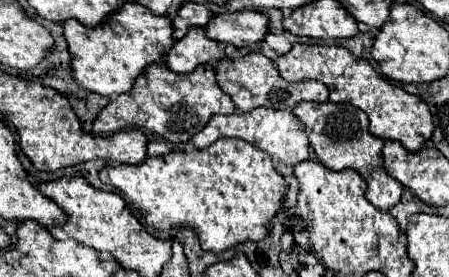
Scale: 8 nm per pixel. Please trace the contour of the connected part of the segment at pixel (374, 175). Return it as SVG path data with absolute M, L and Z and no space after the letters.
M300 102L292 108L292 112L304 122L310 146L314 148L318 160L324 166L328 166L330 170L344 170L344 168L356 170L368 182L366 198L380 210L390 210L400 200L404 186L386 172L382 160L384 140L370 134L368 116L360 108L352 104L334 104L334 102L322 102L322 104Z

